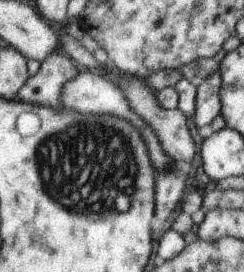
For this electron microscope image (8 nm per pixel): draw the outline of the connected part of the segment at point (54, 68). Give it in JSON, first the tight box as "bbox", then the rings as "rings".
{"bbox":[18,52,80,110],"rings":[[[51,52],[47,58],[43,58],[39,70],[27,78],[27,82],[21,86],[18,98],[23,102],[31,102],[32,105],[49,106],[53,110],[62,108],[61,90],[69,78],[73,80],[77,76],[80,67],[74,60],[63,53]]]}

